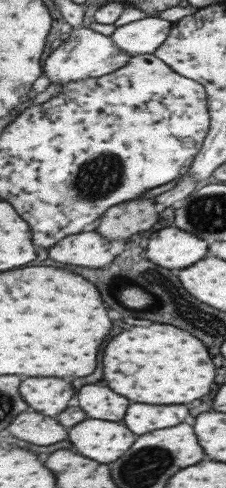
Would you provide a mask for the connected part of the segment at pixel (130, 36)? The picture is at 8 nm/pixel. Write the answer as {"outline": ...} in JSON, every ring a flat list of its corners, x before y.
{"outline":[[147,16,117,27,111,37,121,49,131,53,133,57,154,54,169,38,174,23,163,18]]}

